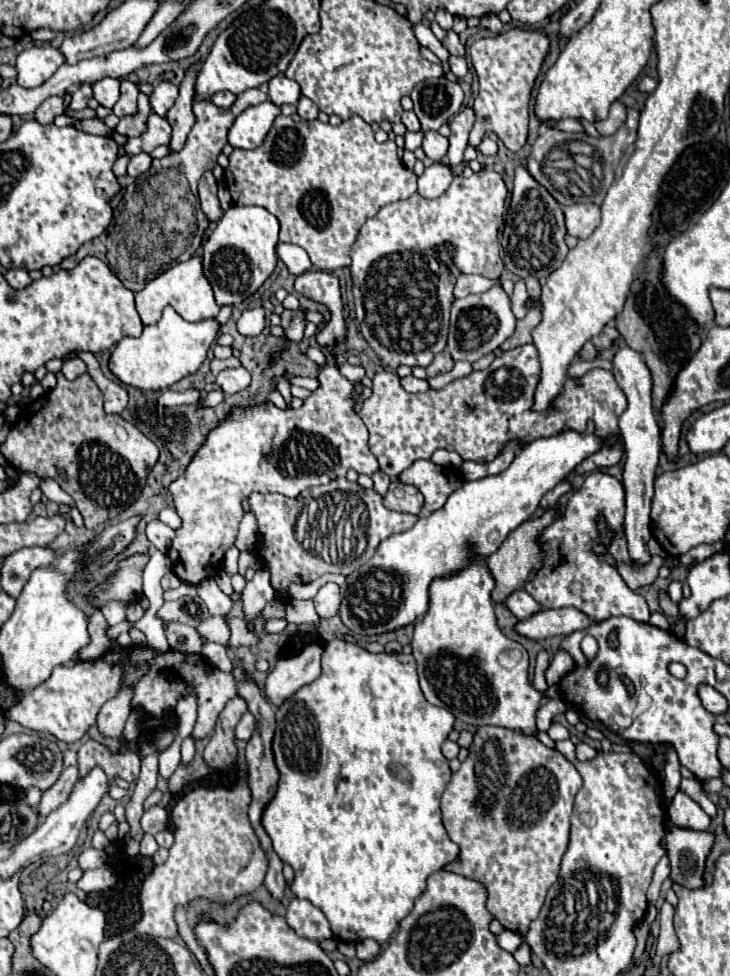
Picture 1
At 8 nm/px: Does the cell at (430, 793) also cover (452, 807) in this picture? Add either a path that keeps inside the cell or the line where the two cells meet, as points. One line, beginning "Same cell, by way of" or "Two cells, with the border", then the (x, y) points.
Two cells, with the border (445, 869), (447, 865), (458, 861), (460, 855), (459, 846), (449, 839), (447, 830), (443, 825), (440, 808), (443, 793), (450, 783), (452, 773)

